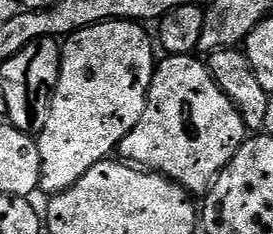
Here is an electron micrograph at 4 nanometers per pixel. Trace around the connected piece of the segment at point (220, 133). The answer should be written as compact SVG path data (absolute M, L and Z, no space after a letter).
M191 54L166 56L157 61L144 114L140 114L140 122L136 122L132 131L119 142L116 152L123 161L166 176L191 194L205 194L238 152L242 141L247 139L248 129L234 103L222 93L220 86L212 78L209 67L197 59L197 55Z

